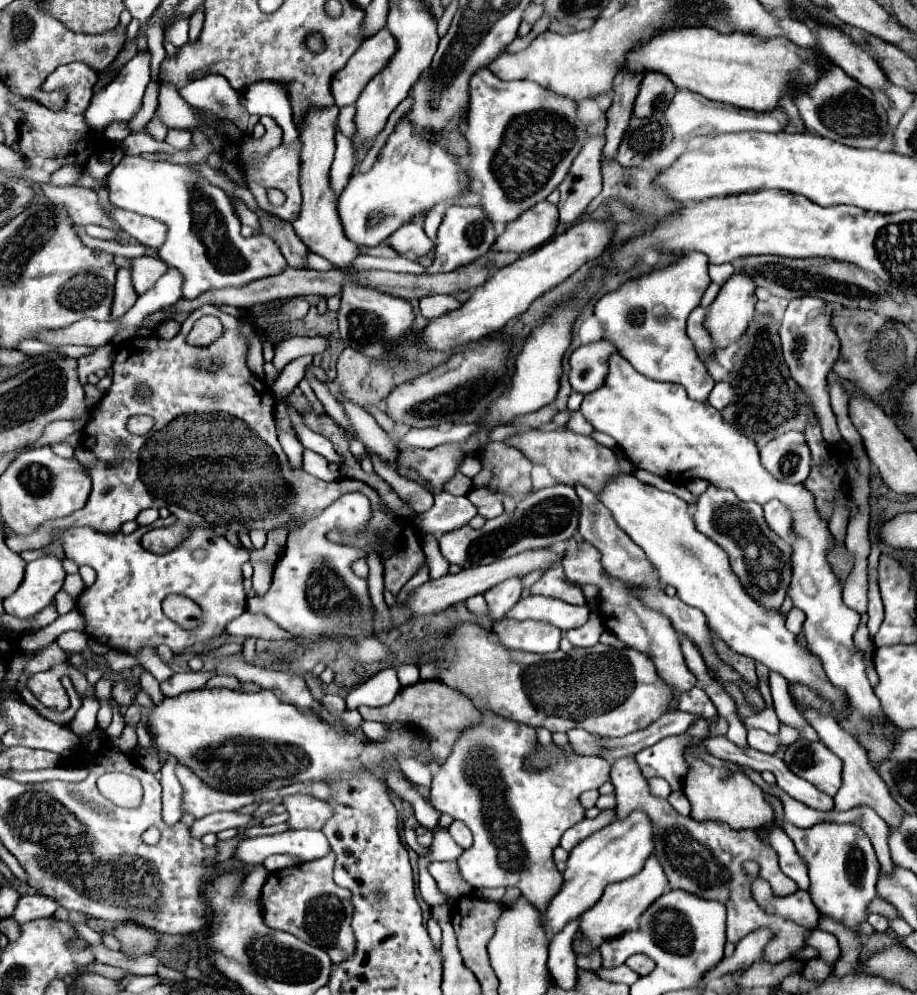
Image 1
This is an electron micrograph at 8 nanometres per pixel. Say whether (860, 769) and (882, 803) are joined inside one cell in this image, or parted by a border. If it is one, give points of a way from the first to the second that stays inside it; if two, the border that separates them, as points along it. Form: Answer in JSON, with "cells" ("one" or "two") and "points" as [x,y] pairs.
{"cells":"one","points":[[867,787]]}

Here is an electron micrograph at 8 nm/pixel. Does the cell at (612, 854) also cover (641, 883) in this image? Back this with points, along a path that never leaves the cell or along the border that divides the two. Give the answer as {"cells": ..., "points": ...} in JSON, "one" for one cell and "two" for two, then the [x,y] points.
{"cells":"two","points":[[582,916],[586,913],[586,910],[589,910],[600,901],[606,886],[614,882],[627,880],[641,872],[646,858],[654,853]]}

